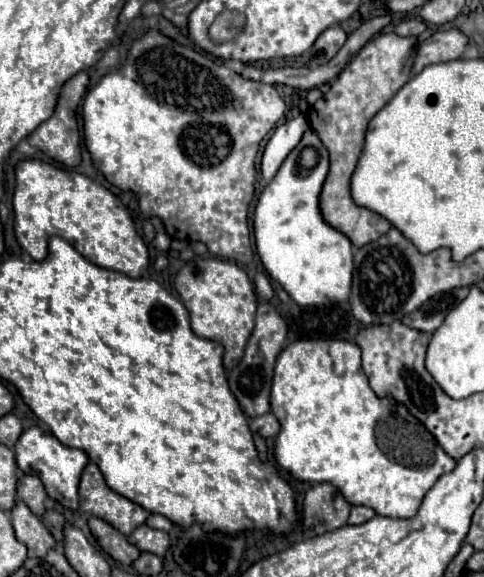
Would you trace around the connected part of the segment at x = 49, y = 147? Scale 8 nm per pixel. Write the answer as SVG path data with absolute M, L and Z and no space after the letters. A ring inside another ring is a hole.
M78 72L76 76L72 76L62 92L60 92L60 100L58 100L58 106L56 106L56 112L52 114L52 118L48 118L46 122L42 122L30 136L28 136L28 142L32 146L36 146L38 150L42 150L44 154L48 154L52 160L68 166L68 168L74 168L82 162L82 154L80 154L80 132L78 132L78 122L76 122L76 108L80 104L80 100L84 98L84 94L88 92L88 74L86 72Z

